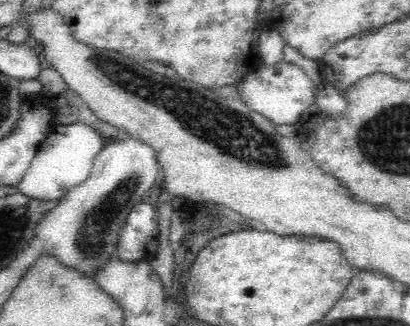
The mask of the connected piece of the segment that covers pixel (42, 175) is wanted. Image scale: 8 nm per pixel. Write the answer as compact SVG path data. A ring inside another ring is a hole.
M81 121L67 126L53 126L47 138L41 142L35 158L27 168L27 174L19 182L19 192L42 201L60 199L89 178L94 158L103 150L105 143L91 125Z

